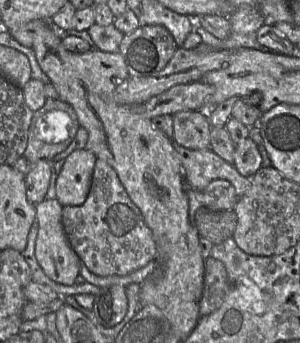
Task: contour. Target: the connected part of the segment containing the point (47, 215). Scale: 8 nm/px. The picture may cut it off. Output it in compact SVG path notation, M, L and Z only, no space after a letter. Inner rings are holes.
M46 199L34 204L38 234L35 243L35 257L48 278L56 283L71 286L79 275L81 260L71 247L62 224L63 206L57 199Z

